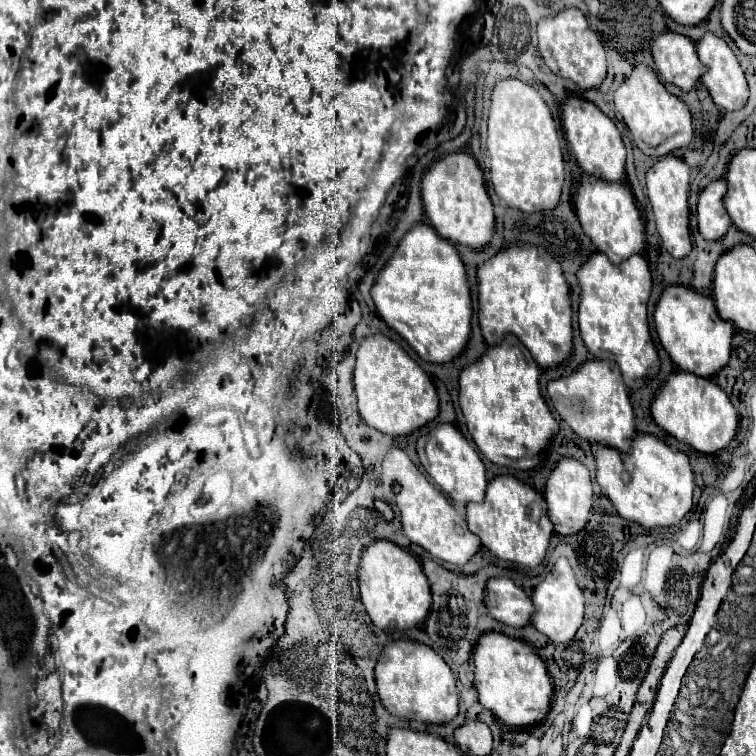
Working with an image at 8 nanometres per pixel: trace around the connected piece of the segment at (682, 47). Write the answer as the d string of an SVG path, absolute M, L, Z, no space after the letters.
M664 32L664 36L654 40L652 56L662 78L676 84L680 90L688 92L700 82L704 68L690 38L674 32Z

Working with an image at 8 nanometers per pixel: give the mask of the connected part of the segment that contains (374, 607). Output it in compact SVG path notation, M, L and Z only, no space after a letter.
M374 540L364 552L358 564L360 598L374 626L382 630L410 630L420 626L432 606L430 584L422 572L422 564L416 556L396 546L394 542Z

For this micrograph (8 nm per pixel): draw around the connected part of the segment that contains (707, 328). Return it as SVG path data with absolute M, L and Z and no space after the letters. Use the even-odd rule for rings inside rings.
M668 286L656 304L654 324L664 350L680 370L710 378L728 364L734 324L724 322L718 316L712 298L702 296L686 286Z

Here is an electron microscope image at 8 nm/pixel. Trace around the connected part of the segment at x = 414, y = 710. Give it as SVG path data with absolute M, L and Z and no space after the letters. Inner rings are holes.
M410 640L386 644L376 662L378 694L386 710L400 720L418 720L424 724L446 724L458 714L458 690L450 666L430 648Z

